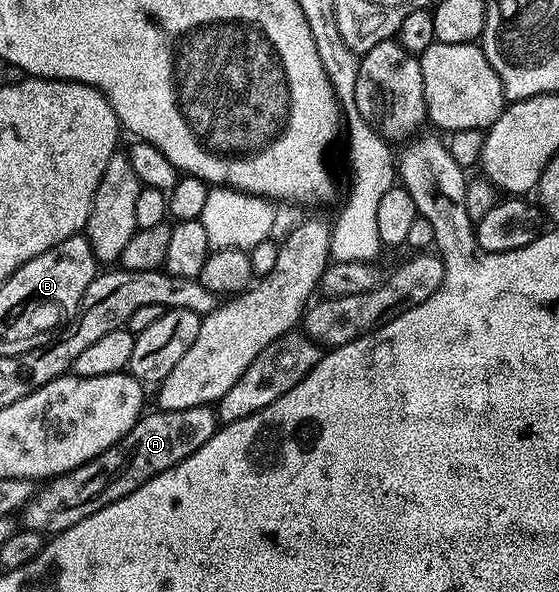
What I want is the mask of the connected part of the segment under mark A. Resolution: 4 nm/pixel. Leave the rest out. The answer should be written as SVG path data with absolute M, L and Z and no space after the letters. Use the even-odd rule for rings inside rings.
M207 406L172 412L154 411L148 411L140 416L133 430L129 430L129 434L122 436L115 447L105 450L88 464L82 464L79 468L74 468L71 472L48 481L38 491L37 498L22 509L21 518L23 516L26 527L44 534L64 532L69 526L81 522L81 518L89 518L89 514L97 514L97 510L114 506L119 500L125 498L125 494L133 494L133 490L137 490L137 486L146 484L149 477L175 468L185 458L201 450L201 446L205 446L205 442L209 442L209 438L215 432L211 429L211 420L207 420Z

